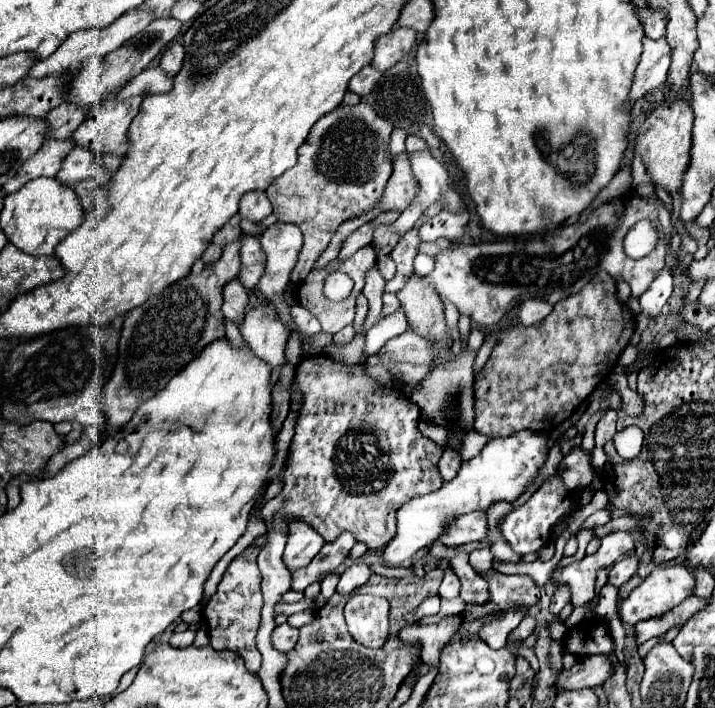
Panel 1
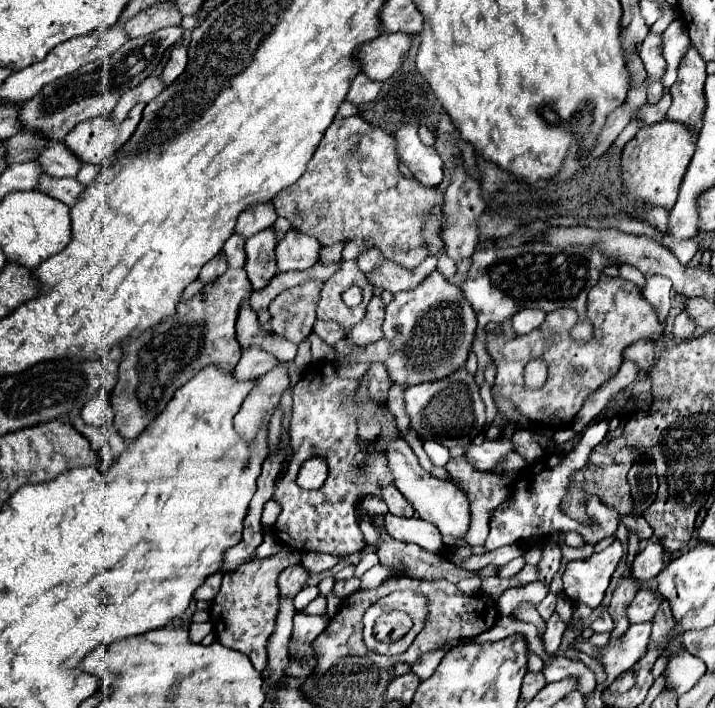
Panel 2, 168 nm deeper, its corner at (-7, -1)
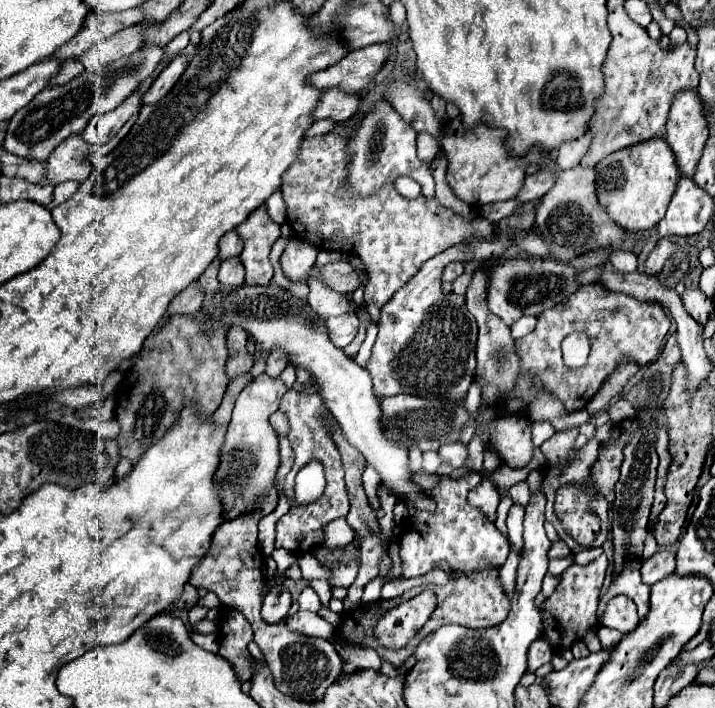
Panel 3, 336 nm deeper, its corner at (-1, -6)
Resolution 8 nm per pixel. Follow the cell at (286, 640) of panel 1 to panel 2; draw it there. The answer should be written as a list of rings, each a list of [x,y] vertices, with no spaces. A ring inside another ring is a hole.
[[[296,613],[292,637],[296,641],[314,641],[322,631],[326,631],[326,625],[328,625],[328,619],[322,615],[312,617],[306,613]]]

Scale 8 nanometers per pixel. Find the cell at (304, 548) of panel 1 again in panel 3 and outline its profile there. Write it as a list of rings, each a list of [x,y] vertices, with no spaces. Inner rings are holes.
[[[274,584],[266,598],[264,598],[264,604],[262,604],[262,618],[268,622],[268,624],[276,624],[280,622],[288,608],[292,604],[292,596],[290,596],[290,590],[284,586],[284,584]]]

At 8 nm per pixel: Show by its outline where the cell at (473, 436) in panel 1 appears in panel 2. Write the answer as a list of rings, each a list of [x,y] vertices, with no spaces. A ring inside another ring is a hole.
[[[456,457],[456,459],[450,459],[450,463],[446,465],[446,471],[448,471],[448,477],[450,481],[460,487],[466,495],[468,495],[468,501],[470,501],[470,513],[474,515],[474,519],[470,521],[470,529],[464,537],[466,543],[470,545],[482,545],[488,537],[488,519],[490,519],[490,513],[498,507],[500,501],[504,501],[504,497],[508,497],[508,493],[511,493],[512,481],[515,482],[517,476],[498,476],[489,473],[478,473],[464,457]]]

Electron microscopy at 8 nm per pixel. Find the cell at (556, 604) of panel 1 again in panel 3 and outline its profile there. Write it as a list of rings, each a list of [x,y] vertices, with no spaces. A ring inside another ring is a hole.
[[[538,638],[532,642],[528,650],[528,672],[536,672],[542,664],[550,662],[554,656],[554,650],[550,648],[550,642],[546,638]]]

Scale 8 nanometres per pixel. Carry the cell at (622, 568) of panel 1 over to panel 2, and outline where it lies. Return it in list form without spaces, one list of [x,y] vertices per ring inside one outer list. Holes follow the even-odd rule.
[[[650,543],[644,551],[638,553],[632,565],[632,577],[646,583],[648,579],[656,577],[664,569],[664,555],[666,551],[662,549],[660,543]]]

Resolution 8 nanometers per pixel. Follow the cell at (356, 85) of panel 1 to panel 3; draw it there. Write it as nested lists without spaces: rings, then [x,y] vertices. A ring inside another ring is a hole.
[[[328,88],[314,110],[314,120],[332,118],[334,122],[344,122],[358,110],[360,100],[362,98],[358,94],[348,94],[340,88]]]

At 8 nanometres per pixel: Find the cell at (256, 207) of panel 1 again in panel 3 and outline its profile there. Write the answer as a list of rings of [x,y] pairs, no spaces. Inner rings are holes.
[[[236,230],[224,234],[224,238],[220,240],[220,260],[224,258],[232,258],[232,256],[238,256],[242,252],[242,238]]]

